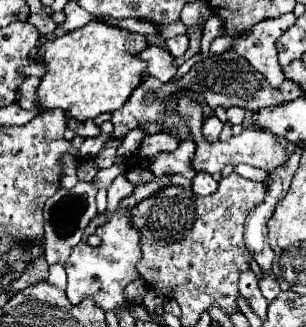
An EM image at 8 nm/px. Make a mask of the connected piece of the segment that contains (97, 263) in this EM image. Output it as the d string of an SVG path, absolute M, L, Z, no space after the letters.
M125 174L117 176L113 180L113 184L109 186L109 206L107 210L113 212L113 218L97 228L97 236L103 240L99 248L91 248L85 242L79 242L73 250L71 256L65 262L65 270L67 270L67 298L71 300L71 304L79 304L83 298L93 298L95 304L103 310L115 310L117 306L121 306L123 310L127 310L127 300L123 296L123 288L133 282L135 278L139 278L139 272L135 272L135 264L139 260L139 232L135 232L135 228L131 228L129 224L129 210L119 208L119 202L129 196L133 192L131 182L127 180Z

